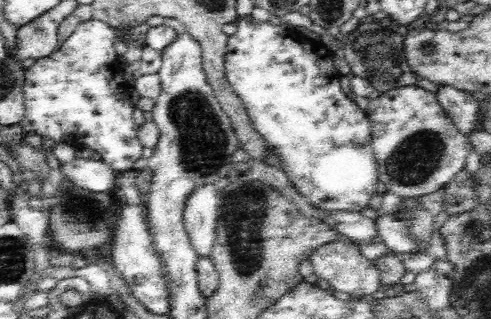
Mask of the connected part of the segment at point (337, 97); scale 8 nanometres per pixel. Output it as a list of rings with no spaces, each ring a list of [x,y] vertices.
[[[252,16],[236,20],[236,32],[230,35],[227,40],[227,55],[225,60],[225,73],[228,82],[232,85],[233,91],[242,99],[247,113],[250,115],[252,124],[258,134],[267,142],[267,147],[274,157],[278,159],[278,168],[284,171],[286,179],[292,186],[300,192],[308,203],[316,208],[324,210],[330,214],[334,212],[356,212],[360,214],[364,208],[368,207],[370,198],[376,195],[378,190],[378,163],[371,149],[372,129],[367,112],[360,109],[352,99],[344,93],[340,85],[340,73],[337,65],[334,65],[334,50],[322,39],[312,40],[302,35],[296,29],[284,29],[280,25],[270,24],[269,22],[258,22]]]

